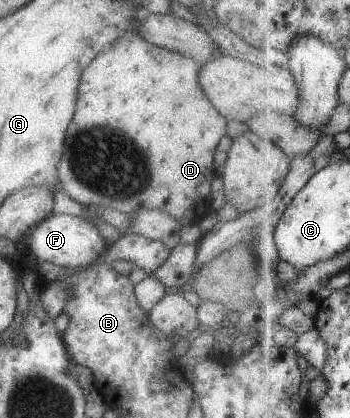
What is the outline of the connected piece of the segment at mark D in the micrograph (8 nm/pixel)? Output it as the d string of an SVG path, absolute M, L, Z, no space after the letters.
M125 34L119 40L113 41L106 46L106 51L99 53L81 71L80 83L78 84L78 101L76 101L76 113L68 124L64 136L62 155L57 163L57 176L66 192L66 195L82 206L102 205L111 207L122 213L134 213L138 208L161 209L171 215L183 226L196 224L201 217L208 214L214 207L211 197L211 181L216 176L212 170L212 156L218 140L225 135L226 120L218 113L212 104L206 99L197 82L197 71L202 63L191 57L156 47L138 34Z

